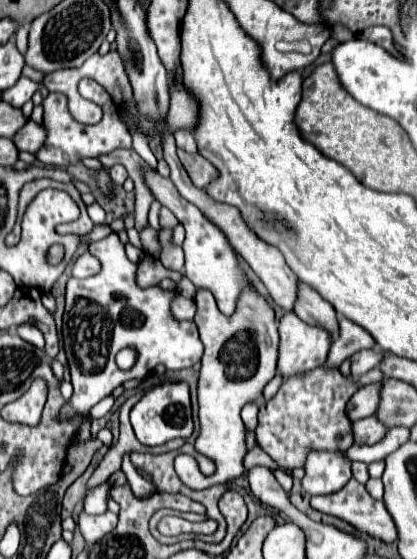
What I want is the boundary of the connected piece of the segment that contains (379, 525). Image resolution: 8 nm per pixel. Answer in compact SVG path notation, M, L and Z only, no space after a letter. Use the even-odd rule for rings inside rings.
M356 479L332 495L312 497L310 505L322 513L342 517L356 529L362 529L364 533L386 543L398 537L396 525L392 523L392 517L388 515L384 503L372 499L366 487L362 483L356 483Z

